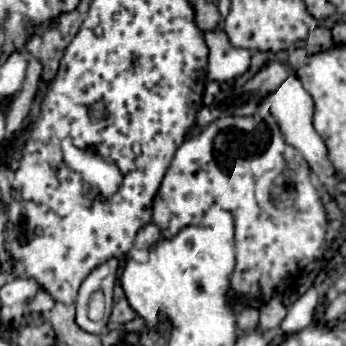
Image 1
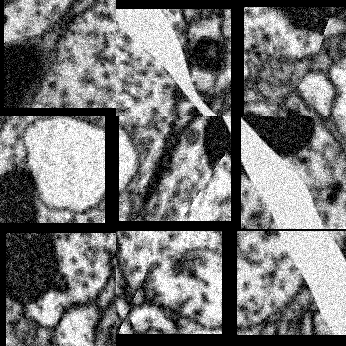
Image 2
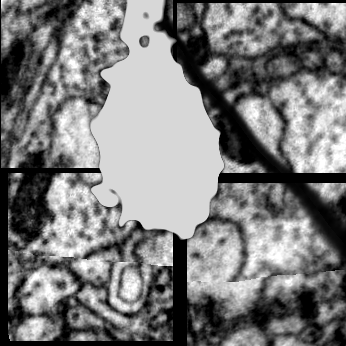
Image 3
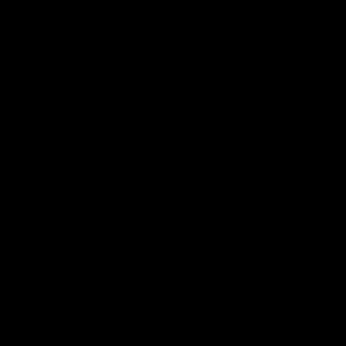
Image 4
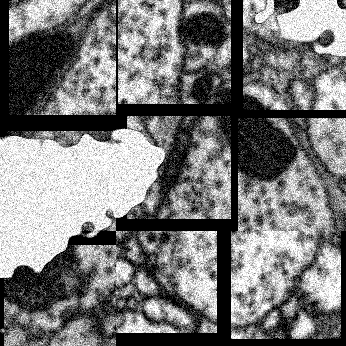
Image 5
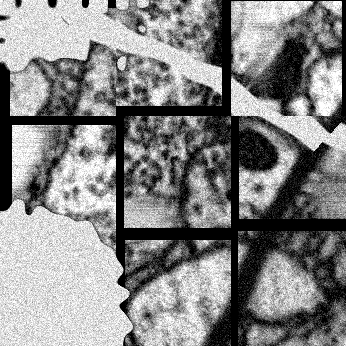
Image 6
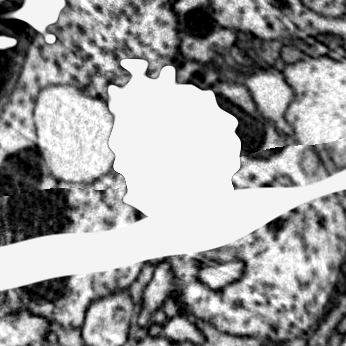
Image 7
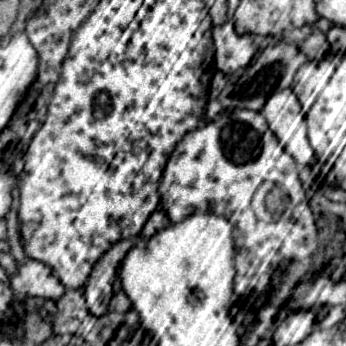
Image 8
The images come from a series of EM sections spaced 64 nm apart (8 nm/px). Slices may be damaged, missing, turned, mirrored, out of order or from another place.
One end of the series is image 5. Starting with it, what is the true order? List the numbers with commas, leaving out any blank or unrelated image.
5, 2, 7, 3, 1, 8, 6

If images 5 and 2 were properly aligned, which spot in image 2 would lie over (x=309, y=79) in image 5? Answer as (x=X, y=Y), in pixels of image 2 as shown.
(x=325, y=74)

